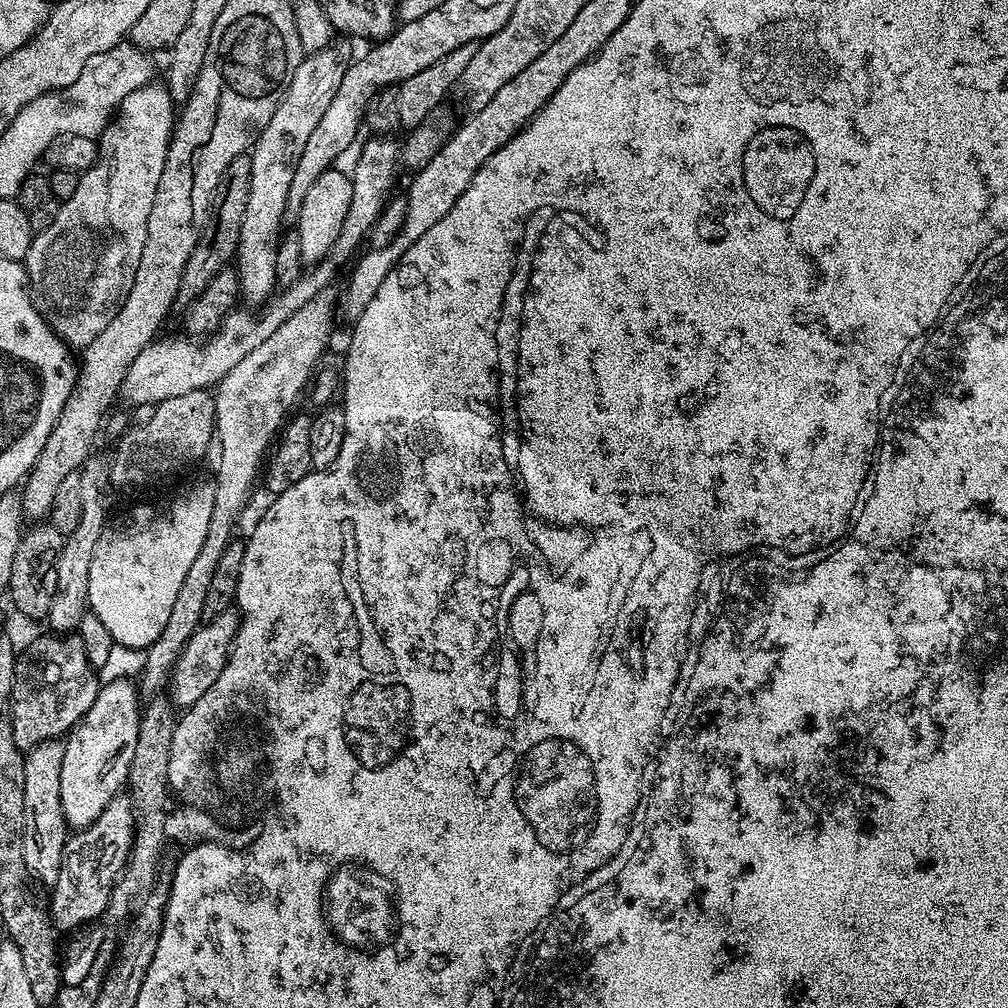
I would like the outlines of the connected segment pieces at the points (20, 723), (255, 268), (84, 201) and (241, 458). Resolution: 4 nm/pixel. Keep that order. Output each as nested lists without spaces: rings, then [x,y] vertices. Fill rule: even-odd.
[[[47,634],[32,640],[25,652],[16,658],[16,673],[12,687],[12,721],[14,722],[14,742],[21,752],[27,754],[32,748],[47,740],[59,740],[72,731],[82,719],[86,710],[94,706],[94,698],[102,687],[97,679],[97,669],[90,666],[86,650],[82,648],[79,634]]]
[[[340,38],[322,50],[305,55],[298,70],[294,70],[294,78],[290,78],[290,86],[286,86],[286,94],[274,110],[274,118],[266,122],[266,130],[262,130],[255,146],[250,149],[250,198],[246,201],[246,218],[242,218],[242,234],[234,257],[234,267],[240,278],[240,295],[245,301],[264,302],[277,291],[274,258],[276,244],[285,227],[290,182],[294,182],[294,170],[298,158],[302,158],[302,150],[306,150],[306,141],[318,127],[322,113],[330,107],[334,93],[338,86],[342,86],[342,74],[346,74],[354,59],[347,42],[347,39]]]
[[[149,82],[134,90],[134,94],[126,94],[122,98],[119,108],[116,109],[108,127],[98,137],[99,156],[92,166],[80,172],[78,190],[70,194],[68,200],[63,201],[58,210],[58,218],[46,226],[46,230],[35,233],[30,242],[30,250],[26,250],[24,259],[24,273],[28,275],[28,290],[32,293],[32,303],[44,316],[44,321],[55,330],[56,335],[72,350],[83,350],[110,322],[114,322],[114,314],[122,310],[122,302],[126,302],[126,294],[130,294],[130,286],[134,286],[134,270],[138,270],[138,262],[142,258],[142,246],[146,246],[146,222],[150,222],[150,206],[154,206],[154,194],[158,191],[158,178],[162,178],[162,166],[166,166],[168,144],[172,141],[174,127],[174,105],[167,87],[163,83]]]
[[[332,290],[319,292],[306,306],[292,317],[283,322],[282,326],[270,335],[260,346],[256,346],[250,354],[244,358],[218,384],[215,385],[214,395],[216,398],[216,431],[215,439],[220,444],[220,461],[216,464],[216,476],[214,475],[214,514],[210,514],[210,526],[206,534],[206,542],[202,542],[202,550],[191,564],[182,587],[178,590],[178,598],[170,610],[170,619],[166,622],[166,630],[158,634],[158,638],[147,648],[145,668],[141,670],[138,677],[138,691],[141,697],[151,698],[159,696],[169,687],[172,668],[176,660],[182,654],[186,642],[196,633],[196,629],[202,623],[202,606],[206,602],[206,594],[210,590],[210,582],[214,578],[214,570],[218,566],[218,558],[222,558],[222,550],[226,550],[228,541],[233,539],[236,523],[244,512],[244,503],[252,492],[252,483],[257,483],[258,473],[266,460],[266,453],[270,445],[277,439],[278,433],[286,423],[289,415],[288,408],[296,404],[296,399],[301,399],[302,393],[307,389],[312,373],[316,371],[316,364],[329,351],[328,339],[332,336],[332,319],[338,316],[338,296]]]

